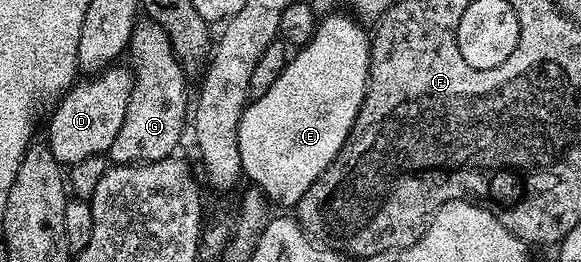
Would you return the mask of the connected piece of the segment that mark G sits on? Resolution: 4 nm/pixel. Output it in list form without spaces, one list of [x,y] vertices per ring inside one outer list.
[[[149,18],[136,22],[129,44],[130,55],[129,67],[135,84],[131,90],[125,121],[121,121],[121,129],[109,152],[110,162],[115,165],[174,156],[175,146],[183,135],[183,126],[189,123],[188,76],[165,29]]]

